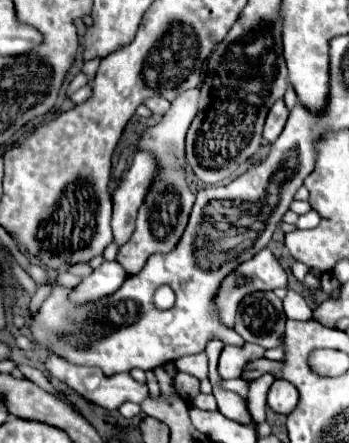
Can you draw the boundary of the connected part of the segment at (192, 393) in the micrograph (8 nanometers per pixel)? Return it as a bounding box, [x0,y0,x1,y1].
[174,373,200,400]

